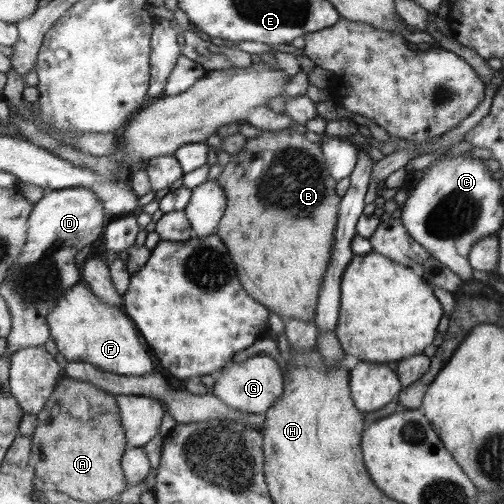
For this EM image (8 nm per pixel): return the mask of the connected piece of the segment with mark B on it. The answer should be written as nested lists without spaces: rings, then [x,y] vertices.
[[[298,126],[282,131],[263,131],[260,137],[247,140],[244,150],[230,158],[216,179],[227,196],[227,207],[215,234],[230,250],[247,292],[270,312],[276,312],[284,322],[289,318],[315,318],[322,278],[335,244],[338,204],[342,197],[335,191],[338,181],[331,176],[324,158],[320,146],[307,140]]]

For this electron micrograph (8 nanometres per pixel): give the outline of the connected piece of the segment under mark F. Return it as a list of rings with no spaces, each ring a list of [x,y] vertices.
[[[75,284],[56,301],[55,308],[48,314],[47,324],[50,327],[52,340],[55,340],[58,352],[67,362],[84,362],[97,366],[104,372],[120,376],[148,376],[154,374],[154,362],[150,348],[144,344],[142,336],[136,332],[135,321],[130,320],[120,307],[106,304],[86,284]]]

